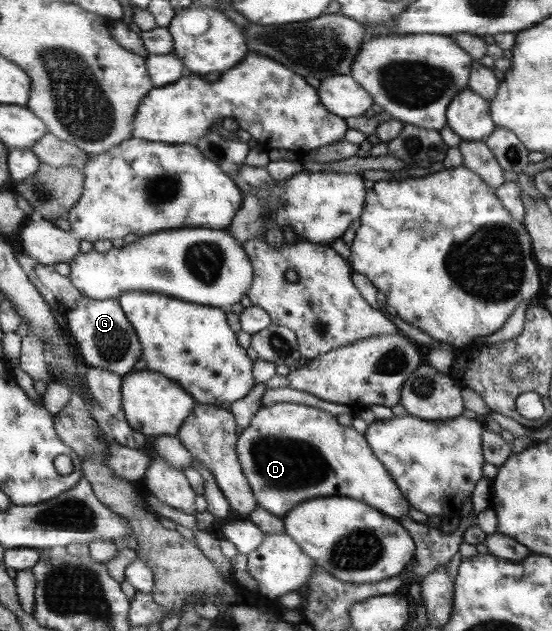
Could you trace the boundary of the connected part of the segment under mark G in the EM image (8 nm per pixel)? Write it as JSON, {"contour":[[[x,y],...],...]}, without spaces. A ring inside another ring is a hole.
{"contour":[[[82,295],[64,321],[69,336],[76,342],[77,351],[82,355],[81,359],[90,368],[105,369],[124,377],[132,373],[134,364],[142,359],[143,348],[138,333],[118,299],[92,299]]]}

